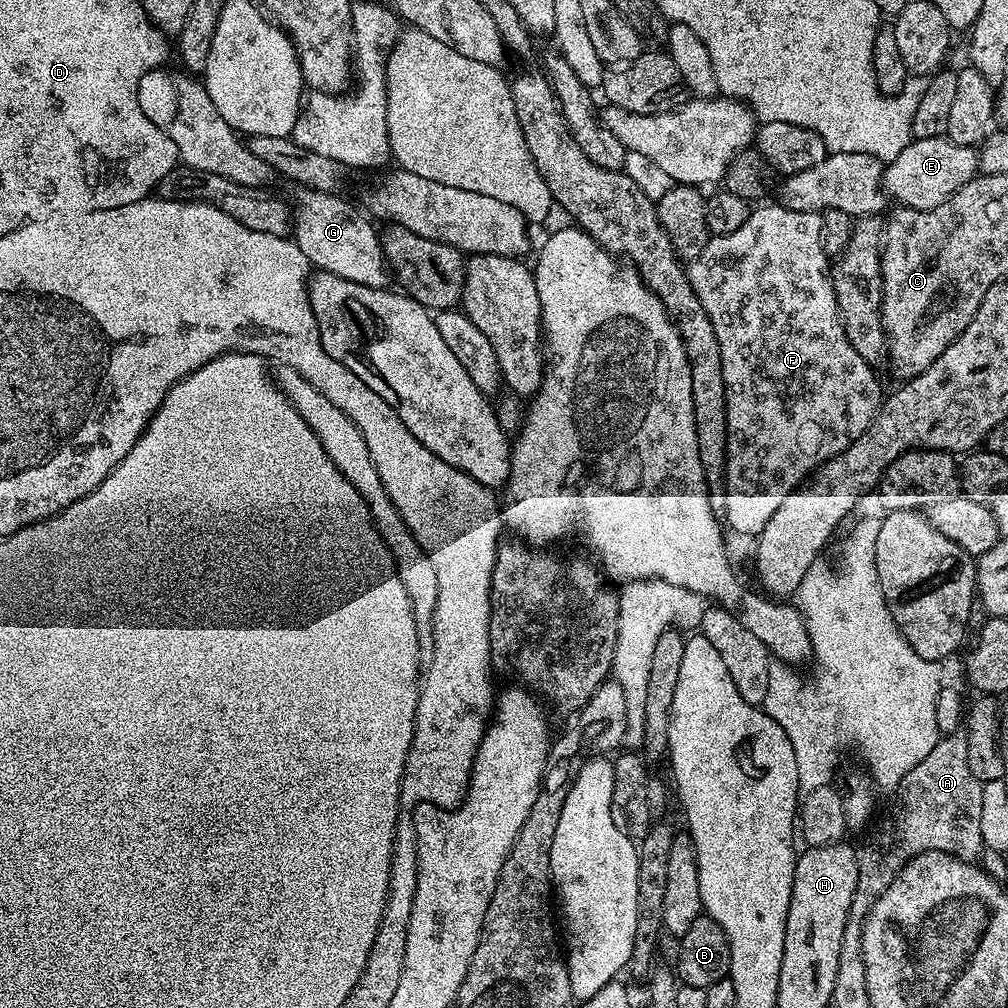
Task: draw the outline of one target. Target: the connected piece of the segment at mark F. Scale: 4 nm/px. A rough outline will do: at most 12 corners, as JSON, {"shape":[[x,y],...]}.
{"shape":[[753,207],[687,265],[759,537],[868,429],[824,217]]}

